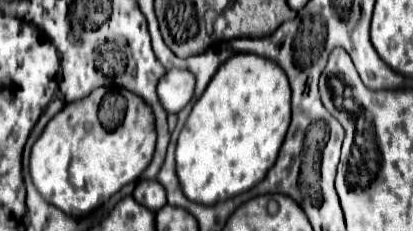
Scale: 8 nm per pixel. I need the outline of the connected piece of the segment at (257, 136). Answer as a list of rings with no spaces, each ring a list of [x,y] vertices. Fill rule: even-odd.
[[[255,54],[231,56],[195,102],[177,140],[177,176],[183,194],[199,204],[217,204],[251,190],[275,164],[291,122],[291,88],[273,60]]]

